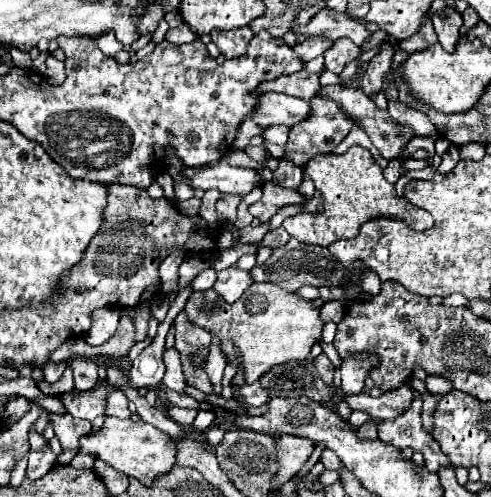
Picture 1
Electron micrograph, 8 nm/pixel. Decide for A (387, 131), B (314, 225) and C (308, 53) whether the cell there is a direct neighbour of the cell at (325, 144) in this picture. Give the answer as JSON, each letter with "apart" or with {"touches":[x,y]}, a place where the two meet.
{"A":{"touches":[340,107]},"B":{"touches":[318,156]},"C":"apart"}

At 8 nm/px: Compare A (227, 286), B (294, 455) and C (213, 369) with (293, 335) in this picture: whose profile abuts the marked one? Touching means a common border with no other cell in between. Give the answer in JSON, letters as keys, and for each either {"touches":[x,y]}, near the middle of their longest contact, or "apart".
{"A":{"touches":[227,301]},"B":"apart","C":{"touches":[221,347]}}

